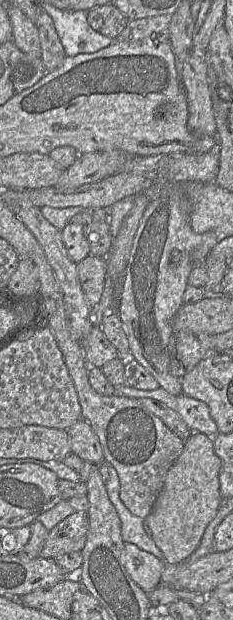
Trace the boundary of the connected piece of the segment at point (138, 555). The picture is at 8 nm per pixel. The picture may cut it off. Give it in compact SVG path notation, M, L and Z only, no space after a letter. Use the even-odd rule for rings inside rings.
M124 543L124 567L130 578L146 593L163 583L165 562L136 545Z

